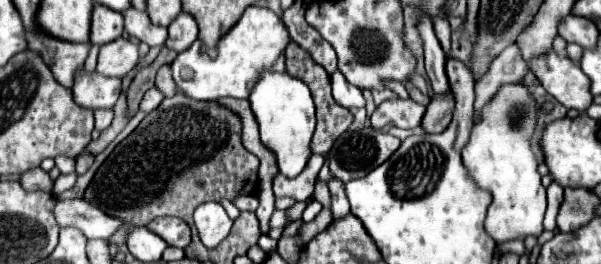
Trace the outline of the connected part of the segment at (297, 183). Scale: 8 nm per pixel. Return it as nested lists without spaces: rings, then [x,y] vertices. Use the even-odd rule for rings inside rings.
[[[314,154],[300,176],[286,178],[282,174],[276,174],[272,180],[274,196],[276,198],[288,196],[288,198],[294,198],[296,202],[306,202],[314,194],[314,178],[320,172],[322,164],[324,164],[324,156]]]

